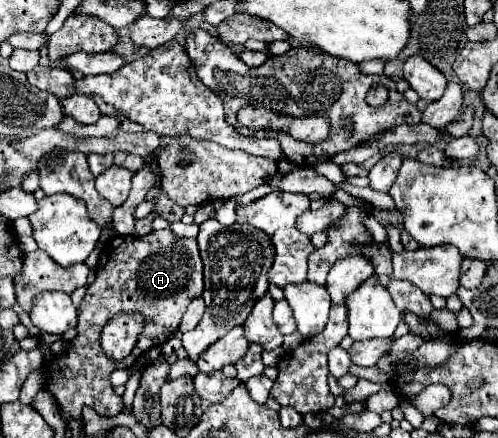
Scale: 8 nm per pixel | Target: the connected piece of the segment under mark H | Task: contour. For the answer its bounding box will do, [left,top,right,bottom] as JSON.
[44,228,202,420]

